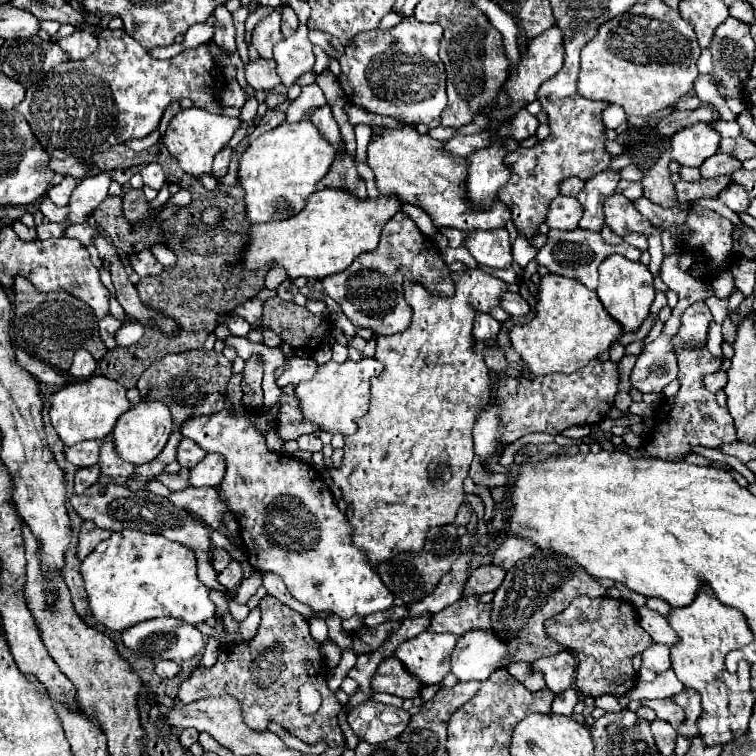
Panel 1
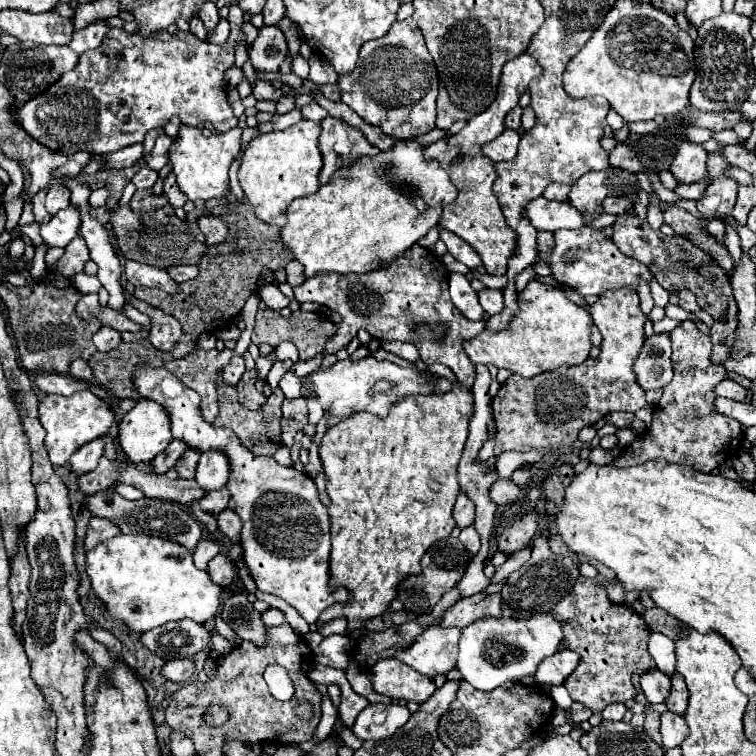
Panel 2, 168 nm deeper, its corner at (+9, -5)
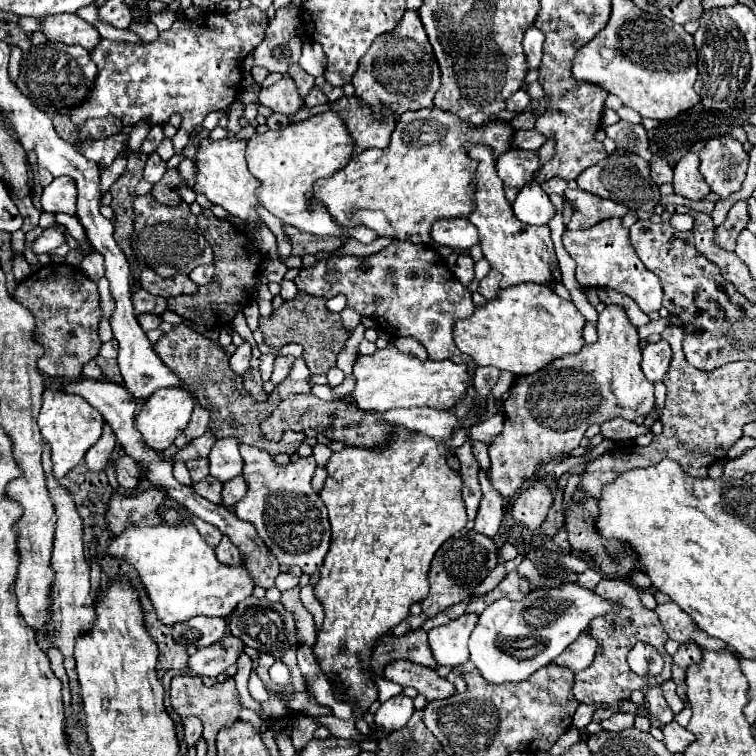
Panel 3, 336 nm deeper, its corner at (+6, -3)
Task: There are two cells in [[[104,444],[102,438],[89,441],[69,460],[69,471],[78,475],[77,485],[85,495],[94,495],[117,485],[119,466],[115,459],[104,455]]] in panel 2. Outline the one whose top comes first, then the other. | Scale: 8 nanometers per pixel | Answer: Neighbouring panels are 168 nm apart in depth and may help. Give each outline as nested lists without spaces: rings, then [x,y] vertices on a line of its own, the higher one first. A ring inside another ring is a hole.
[[[98,438],[83,445],[83,448],[78,449],[71,456],[68,464],[69,471],[80,476],[94,470],[98,466],[99,460],[104,456],[104,444],[103,439]]]
[[[104,455],[94,470],[78,476],[77,485],[79,485],[79,490],[84,492],[85,495],[94,495],[94,493],[116,486],[118,476],[119,466],[115,463],[115,459]]]

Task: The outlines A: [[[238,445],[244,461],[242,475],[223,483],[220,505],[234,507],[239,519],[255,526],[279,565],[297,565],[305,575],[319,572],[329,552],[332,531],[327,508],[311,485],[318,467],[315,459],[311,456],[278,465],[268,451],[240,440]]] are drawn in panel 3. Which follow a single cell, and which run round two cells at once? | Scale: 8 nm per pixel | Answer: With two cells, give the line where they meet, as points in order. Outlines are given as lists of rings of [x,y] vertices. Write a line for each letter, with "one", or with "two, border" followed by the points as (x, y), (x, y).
A: two, border (242, 475), (246, 492), (234, 506)

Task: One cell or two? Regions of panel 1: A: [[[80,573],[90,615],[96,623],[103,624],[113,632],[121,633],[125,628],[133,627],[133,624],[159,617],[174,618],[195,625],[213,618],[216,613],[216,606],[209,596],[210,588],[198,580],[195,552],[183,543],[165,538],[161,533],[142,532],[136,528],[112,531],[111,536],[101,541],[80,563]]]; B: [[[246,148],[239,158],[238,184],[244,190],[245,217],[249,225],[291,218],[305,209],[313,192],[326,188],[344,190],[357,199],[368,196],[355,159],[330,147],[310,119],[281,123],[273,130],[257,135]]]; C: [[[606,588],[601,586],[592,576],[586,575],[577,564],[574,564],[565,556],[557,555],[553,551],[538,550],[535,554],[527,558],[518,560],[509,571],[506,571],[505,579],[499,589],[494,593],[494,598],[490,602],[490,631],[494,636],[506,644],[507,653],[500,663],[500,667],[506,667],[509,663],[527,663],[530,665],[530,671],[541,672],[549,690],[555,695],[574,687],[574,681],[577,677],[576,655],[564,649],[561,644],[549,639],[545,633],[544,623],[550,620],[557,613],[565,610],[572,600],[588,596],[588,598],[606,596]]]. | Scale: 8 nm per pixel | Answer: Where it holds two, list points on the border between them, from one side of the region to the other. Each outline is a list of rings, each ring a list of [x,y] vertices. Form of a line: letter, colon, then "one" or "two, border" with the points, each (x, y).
A: one
B: two, border (339, 154), (330, 163), (325, 175), (315, 185), (316, 190)
C: two, border (563, 649), (536, 659), (530, 665)

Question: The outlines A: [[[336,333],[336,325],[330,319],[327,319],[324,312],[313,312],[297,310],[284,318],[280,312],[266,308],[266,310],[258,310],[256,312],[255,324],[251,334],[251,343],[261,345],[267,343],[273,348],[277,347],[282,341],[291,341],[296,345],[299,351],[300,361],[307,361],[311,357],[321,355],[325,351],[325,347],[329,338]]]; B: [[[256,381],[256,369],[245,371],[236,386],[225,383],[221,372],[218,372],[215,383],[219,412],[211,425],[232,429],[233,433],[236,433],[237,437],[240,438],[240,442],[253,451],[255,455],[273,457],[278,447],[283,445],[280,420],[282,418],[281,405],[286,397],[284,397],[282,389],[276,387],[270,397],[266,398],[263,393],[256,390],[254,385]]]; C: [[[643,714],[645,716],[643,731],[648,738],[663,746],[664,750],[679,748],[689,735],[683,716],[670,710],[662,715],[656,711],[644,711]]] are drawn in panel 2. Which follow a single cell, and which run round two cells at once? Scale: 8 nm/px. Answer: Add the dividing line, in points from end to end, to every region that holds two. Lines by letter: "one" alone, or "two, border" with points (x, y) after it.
A: one
B: two, border (235, 386), (236, 398), (245, 408), (258, 410), (267, 398)
C: two, border (661, 715), (658, 730), (662, 745)

